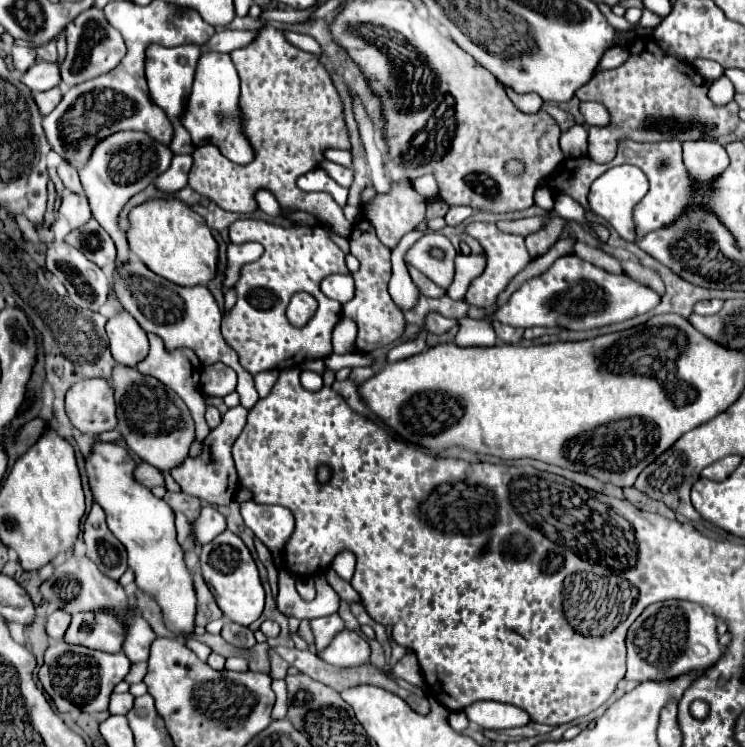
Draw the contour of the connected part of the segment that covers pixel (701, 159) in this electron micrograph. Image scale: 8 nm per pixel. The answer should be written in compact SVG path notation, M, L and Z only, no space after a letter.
M685 141L683 143L683 161L687 165L687 171L701 181L703 185L711 183L715 175L725 171L729 165L729 157L723 145L715 141Z

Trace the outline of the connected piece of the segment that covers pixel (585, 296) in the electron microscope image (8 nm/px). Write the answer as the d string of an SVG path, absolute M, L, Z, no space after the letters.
M565 255L557 259L545 273L525 281L505 305L497 307L491 315L483 319L459 319L459 333L455 337L461 347L493 346L496 340L491 338L491 323L499 321L511 327L565 327L575 331L595 329L609 323L619 323L631 319L641 313L649 313L655 305L659 305L661 295L629 275L607 273L577 255Z

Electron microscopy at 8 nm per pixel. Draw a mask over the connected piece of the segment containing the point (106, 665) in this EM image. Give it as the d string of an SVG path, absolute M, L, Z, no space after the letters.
M57 641L45 651L45 663L39 669L39 681L59 711L71 711L77 707L81 711L95 713L107 709L113 687L123 681L123 677L129 673L129 667L131 661L123 651L111 655L89 647L71 645L67 641Z

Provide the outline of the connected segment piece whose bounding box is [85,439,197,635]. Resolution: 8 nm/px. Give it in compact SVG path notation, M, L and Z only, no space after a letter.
M95 439L91 453L85 457L85 473L93 501L105 511L109 531L125 545L127 563L135 571L135 585L161 605L165 623L175 635L181 635L181 631L191 633L197 597L191 571L183 561L183 549L177 543L173 511L163 499L157 499L149 487L141 485L133 477L135 469L137 463L129 451L117 443L103 443Z

